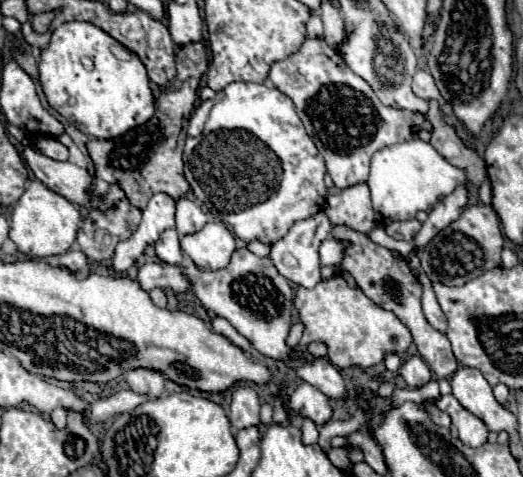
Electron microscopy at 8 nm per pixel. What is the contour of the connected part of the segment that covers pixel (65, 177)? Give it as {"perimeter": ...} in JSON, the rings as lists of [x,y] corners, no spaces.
{"perimeter":[[[29,144],[23,146],[21,156],[37,180],[41,180],[49,190],[69,198],[71,202],[83,204],[87,208],[107,210],[125,196],[119,186],[109,186],[105,198],[97,198],[95,194],[91,194],[91,178],[85,168],[79,168],[71,162],[53,160]]]}

